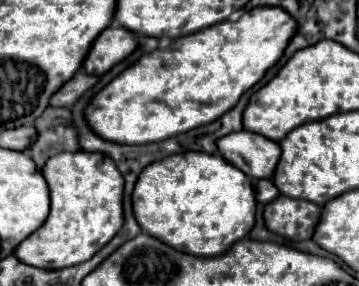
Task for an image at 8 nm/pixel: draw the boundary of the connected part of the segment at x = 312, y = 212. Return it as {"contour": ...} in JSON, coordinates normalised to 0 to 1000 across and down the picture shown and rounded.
{"contour":[[[791,682],[735,724],[741,794],[813,843],[864,836],[875,822],[880,787],[891,780],[891,752],[891,717],[847,696],[808,696]]]}

